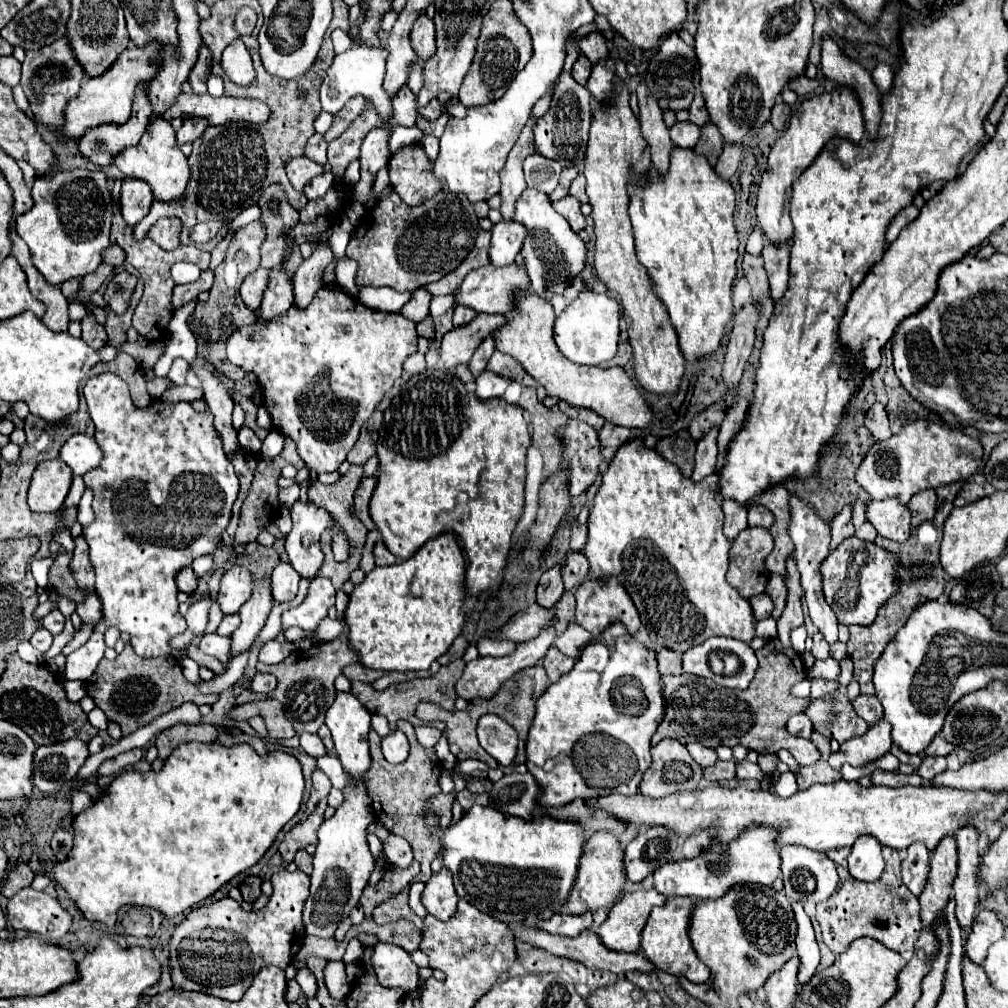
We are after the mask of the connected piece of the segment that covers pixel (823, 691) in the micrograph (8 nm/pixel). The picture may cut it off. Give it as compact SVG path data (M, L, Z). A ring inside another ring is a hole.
M815 678L813 680L813 686L811 686L811 698L825 698L825 696L837 692L837 688L839 688L839 682Z

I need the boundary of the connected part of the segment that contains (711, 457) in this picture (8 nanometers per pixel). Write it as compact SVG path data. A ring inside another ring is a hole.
M713 426L699 442L697 442L697 454L695 454L695 468L693 468L693 480L703 480L705 476L715 472L717 466L717 436L719 428Z

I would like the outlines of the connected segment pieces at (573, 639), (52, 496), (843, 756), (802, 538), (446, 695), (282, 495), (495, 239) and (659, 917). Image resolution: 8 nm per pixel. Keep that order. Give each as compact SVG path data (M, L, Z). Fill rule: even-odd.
M569 624L567 630L553 642L553 646L555 646L559 652L563 652L565 656L577 658L579 652L581 652L581 648L583 648L585 644L589 644L591 640L593 640L593 636L591 636L585 628L581 628L579 624Z
M47 460L37 466L29 486L29 508L33 512L57 512L71 486L71 470L61 460Z
M879 720L873 724L865 736L857 736L845 744L841 744L839 752L829 756L829 764L833 768L841 768L843 764L865 766L879 758L883 758L891 748L891 724L887 720Z
M791 496L791 524L789 524L789 536L795 544L795 564L797 564L797 570L801 574L801 588L805 592L805 602L807 602L807 608L809 608L809 616L813 620L813 624L819 628L819 632L825 636L825 640L829 642L829 646L833 646L837 642L837 618L833 614L833 610L829 608L829 604L825 602L823 598L823 592L821 592L821 574L819 574L819 564L821 560L829 554L829 540L831 540L831 532L829 532L829 526L813 512L813 508L799 500L797 496Z
M459 658L447 666L441 666L437 674L429 676L429 678L421 678L421 680L411 680L411 682L401 682L401 684L393 684L389 686L387 690L373 690L371 684L365 684L365 682L351 682L351 694L357 696L361 700L361 704L365 704L365 708L373 714L381 714L389 720L389 728L391 730L397 730L397 720L407 720L411 722L413 726L421 726L421 724L427 724L427 722L421 722L417 716L415 716L415 708L419 702L435 702L439 704L441 708L445 710L455 710L455 692L453 692L453 684L459 680L461 672L465 668L465 660Z
M293 484L293 486L289 486L289 488L279 490L279 500L281 500L281 504L287 506L287 508L293 506L293 502L299 498L299 490L301 490L299 484Z
M497 222L491 230L491 248L489 258L497 266L507 266L515 262L523 240L527 236L527 228L521 222Z
M675 898L673 902L667 902L661 908L653 908L647 926L641 934L641 950L645 954L645 958L655 966L657 972L667 972L673 974L677 978L687 978L689 982L701 984L709 978L709 968L705 968L705 964L701 964L701 960L697 960L689 936L687 936L687 928L689 928L689 914L691 914L693 902L691 898Z

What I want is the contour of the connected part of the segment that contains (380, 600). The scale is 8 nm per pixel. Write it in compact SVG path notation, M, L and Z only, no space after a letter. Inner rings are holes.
M443 532L437 538L427 540L415 552L415 556L411 556L405 562L373 568L373 572L369 572L365 580L355 586L353 594L349 596L349 606L345 610L345 622L349 626L349 642L359 652L359 662L369 668L379 668L385 672L427 670L431 662L443 656L453 644L453 640L461 634L467 622L467 614L463 610L465 596L467 596L465 564L453 532Z

